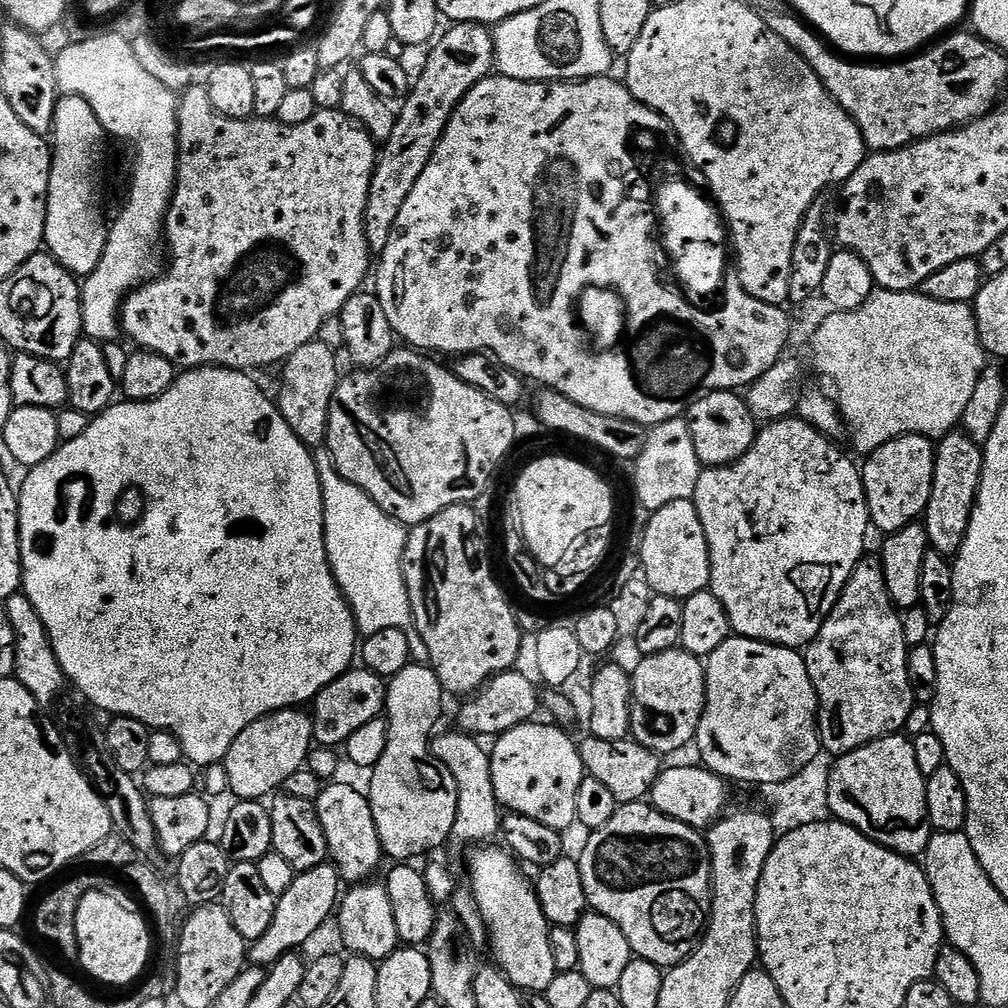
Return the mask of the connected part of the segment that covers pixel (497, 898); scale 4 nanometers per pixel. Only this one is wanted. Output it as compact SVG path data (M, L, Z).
M480 846L475 849L477 852L468 860L468 878L466 880L471 885L478 909L481 911L482 921L485 922L485 928L488 931L487 947L492 948L493 957L491 956L491 959L521 993L539 992L543 994L550 986L550 982L554 982L557 973L554 966L554 954L550 950L548 919L546 914L542 914L542 906L536 897L533 881L524 877L523 870L525 869L503 847L500 847L501 849L488 847L492 846Z

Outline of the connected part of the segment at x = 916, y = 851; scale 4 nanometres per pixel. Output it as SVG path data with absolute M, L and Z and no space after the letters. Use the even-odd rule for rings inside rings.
M904 734L883 736L881 740L870 742L866 746L856 748L853 752L845 752L839 757L831 765L828 804L831 815L835 819L857 828L863 836L869 836L875 844L897 852L899 856L923 857L928 839L932 837L932 825L928 822L926 810L926 778L922 770L918 770L912 741Z

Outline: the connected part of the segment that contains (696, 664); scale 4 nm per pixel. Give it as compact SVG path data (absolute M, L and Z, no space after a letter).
M677 646L666 650L662 654L643 657L639 661L636 672L632 677L632 730L631 739L636 740L642 746L646 746L651 752L665 754L664 752L676 752L693 743L698 730L698 722L704 713L704 664L701 657L684 651Z

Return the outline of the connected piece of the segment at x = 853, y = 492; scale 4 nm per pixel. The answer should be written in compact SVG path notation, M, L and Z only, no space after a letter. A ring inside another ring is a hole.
M785 418L765 423L756 433L754 446L742 458L733 464L721 468L704 468L698 478L698 486L694 490L691 501L696 505L698 518L702 522L702 530L706 534L706 542L710 550L710 591L716 595L718 602L728 612L728 621L737 636L745 636L751 640L761 640L767 644L781 644L783 648L803 649L812 643L812 639L820 633L824 619L832 613L838 602L846 582L851 578L852 571L861 560L865 559L864 539L870 533L868 503L864 489L864 477L858 464L855 464L840 448L831 444L827 435L821 434L813 424L807 424L799 418Z

